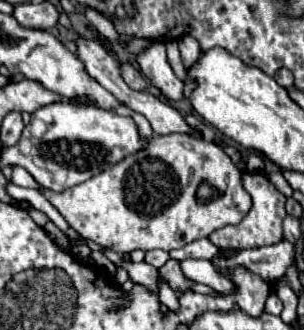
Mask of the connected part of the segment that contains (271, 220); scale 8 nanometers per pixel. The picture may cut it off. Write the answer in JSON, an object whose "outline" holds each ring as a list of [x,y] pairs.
{"outline":[[[243,173],[243,187],[245,191],[253,197],[253,207],[251,211],[245,215],[245,219],[239,225],[233,227],[223,227],[215,233],[209,235],[209,239],[221,247],[221,249],[233,249],[233,251],[241,251],[241,249],[253,249],[253,247],[263,247],[263,245],[275,245],[283,239],[283,217],[285,213],[285,195],[277,191],[277,187],[273,183],[269,183],[269,179],[265,179],[263,173]]]}

